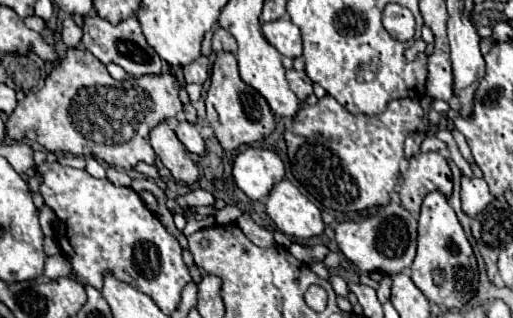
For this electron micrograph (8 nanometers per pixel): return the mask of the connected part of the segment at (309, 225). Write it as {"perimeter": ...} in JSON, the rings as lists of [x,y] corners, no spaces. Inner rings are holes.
{"perimeter":[[[281,180],[271,188],[265,210],[277,230],[297,240],[319,236],[325,228],[319,208],[311,204],[289,180]]]}

